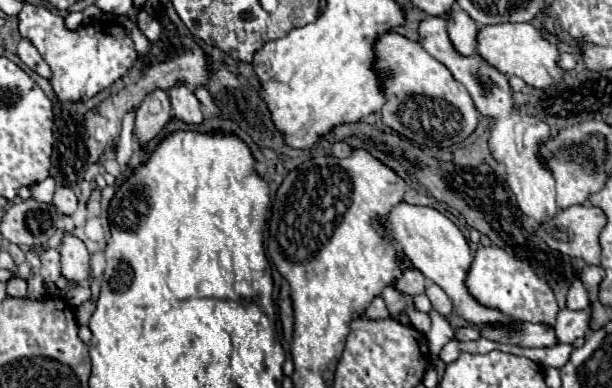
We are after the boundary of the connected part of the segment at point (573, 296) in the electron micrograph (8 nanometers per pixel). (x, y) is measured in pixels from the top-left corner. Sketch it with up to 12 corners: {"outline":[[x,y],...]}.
{"outline":[[580,280],[568,290],[566,308],[584,310],[590,306],[588,292]]}

